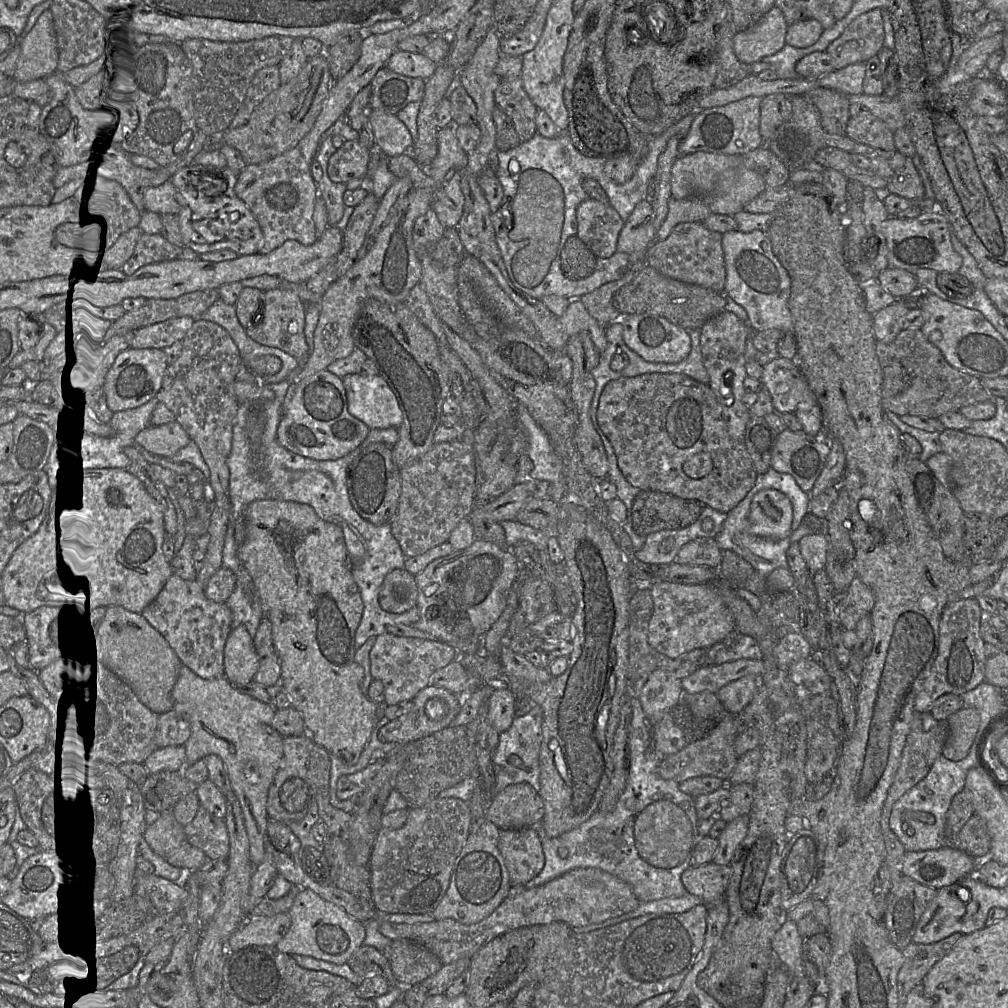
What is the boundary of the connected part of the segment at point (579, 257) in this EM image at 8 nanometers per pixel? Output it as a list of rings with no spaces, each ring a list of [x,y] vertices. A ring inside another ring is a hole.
[[[570,236],[565,241],[560,266],[563,274],[572,280],[590,276],[596,265],[596,256],[578,236]]]

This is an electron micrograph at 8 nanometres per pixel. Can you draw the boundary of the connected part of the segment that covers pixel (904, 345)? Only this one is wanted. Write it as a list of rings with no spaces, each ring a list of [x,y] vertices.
[[[921,329],[902,330],[890,343],[876,342],[879,359],[900,362],[910,376],[909,387],[900,395],[884,399],[885,411],[898,416],[912,415],[921,418],[939,418],[947,412],[959,412],[962,407],[993,399],[985,390],[981,379],[951,366],[941,351],[923,334]]]

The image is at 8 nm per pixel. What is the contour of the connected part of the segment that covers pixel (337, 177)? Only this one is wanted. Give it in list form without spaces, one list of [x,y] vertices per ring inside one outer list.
[[[345,140],[328,160],[328,176],[333,182],[344,184],[365,178],[369,161],[370,151],[358,140]]]

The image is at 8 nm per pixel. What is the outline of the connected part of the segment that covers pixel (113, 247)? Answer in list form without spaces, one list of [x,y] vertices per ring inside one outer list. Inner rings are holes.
[[[134,227],[119,236],[110,246],[102,249],[95,261],[105,271],[121,270],[123,265],[133,255],[135,246],[142,231]]]

